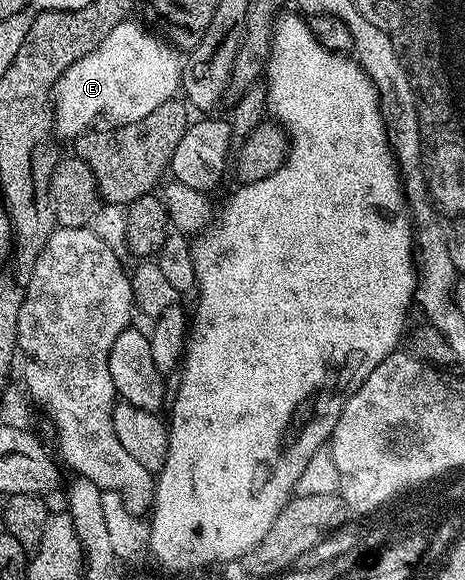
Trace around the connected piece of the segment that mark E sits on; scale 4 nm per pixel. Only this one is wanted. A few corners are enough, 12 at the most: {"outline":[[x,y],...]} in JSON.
{"outline":[[120,22],[53,89],[58,139],[134,122],[178,93],[183,58]]}

